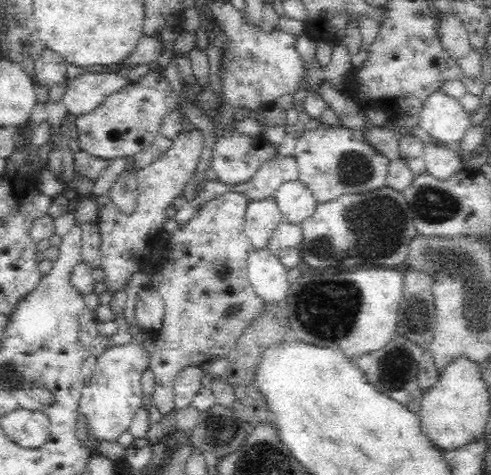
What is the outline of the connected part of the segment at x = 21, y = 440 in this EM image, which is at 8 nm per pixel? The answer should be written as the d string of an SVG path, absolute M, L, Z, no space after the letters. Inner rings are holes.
M17 409L2 420L6 433L26 449L42 448L52 434L50 413Z

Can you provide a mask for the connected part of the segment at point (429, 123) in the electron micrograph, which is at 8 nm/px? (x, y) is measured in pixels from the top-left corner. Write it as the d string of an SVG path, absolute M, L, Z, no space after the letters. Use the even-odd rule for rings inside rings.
M446 93L430 96L422 110L422 128L441 145L460 145L471 127L470 115Z

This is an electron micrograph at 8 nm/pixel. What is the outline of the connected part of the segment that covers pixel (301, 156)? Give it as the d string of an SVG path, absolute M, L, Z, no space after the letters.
M352 126L305 130L296 140L292 157L297 164L297 179L311 192L316 202L336 198L342 193L365 193L368 189L386 186L391 162L386 153L374 148L360 130Z

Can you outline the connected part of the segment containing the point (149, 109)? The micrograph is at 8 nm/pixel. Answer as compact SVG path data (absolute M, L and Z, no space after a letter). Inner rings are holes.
M152 66L137 82L126 84L92 112L75 117L77 150L103 159L139 154L159 133L164 113L174 108L178 108L176 95L164 73Z

